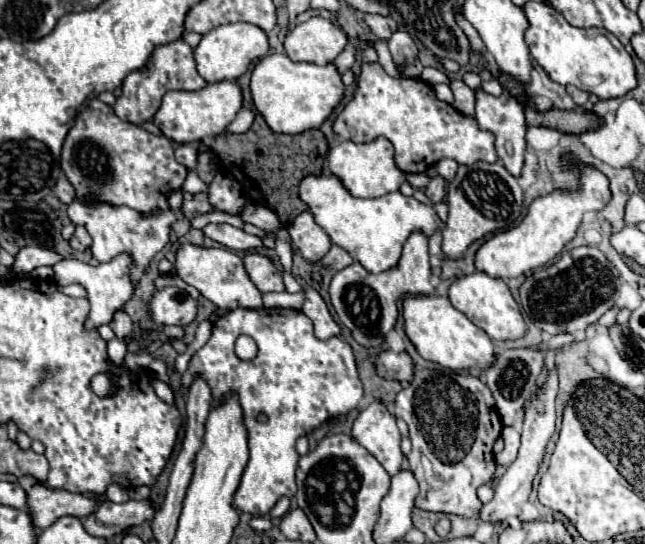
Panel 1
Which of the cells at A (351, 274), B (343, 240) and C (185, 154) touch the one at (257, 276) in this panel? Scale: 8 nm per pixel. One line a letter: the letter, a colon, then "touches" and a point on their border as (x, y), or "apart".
A: apart
B: apart
C: apart

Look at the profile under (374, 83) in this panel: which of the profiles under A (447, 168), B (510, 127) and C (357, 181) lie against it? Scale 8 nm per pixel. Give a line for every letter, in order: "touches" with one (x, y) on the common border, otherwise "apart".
A: touches (448, 158)
B: touches (491, 133)
C: touches (392, 146)

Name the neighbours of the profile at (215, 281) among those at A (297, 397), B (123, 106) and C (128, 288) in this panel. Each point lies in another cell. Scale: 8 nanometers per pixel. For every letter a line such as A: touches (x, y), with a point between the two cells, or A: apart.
A: touches (245, 308)
B: apart
C: apart

